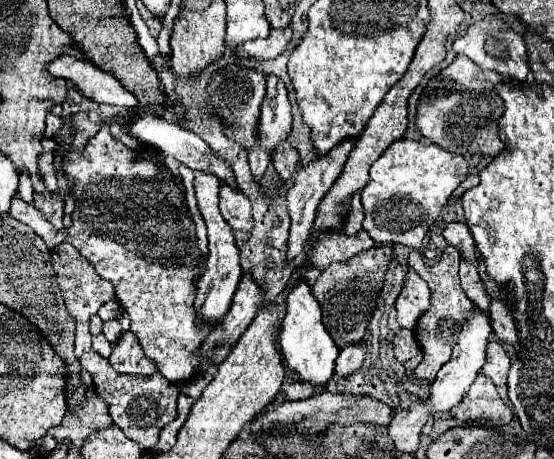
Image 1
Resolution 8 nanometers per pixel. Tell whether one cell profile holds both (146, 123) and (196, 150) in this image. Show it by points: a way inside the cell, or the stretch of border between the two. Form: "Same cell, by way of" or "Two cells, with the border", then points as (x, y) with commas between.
Same cell, by way of (171, 140)

